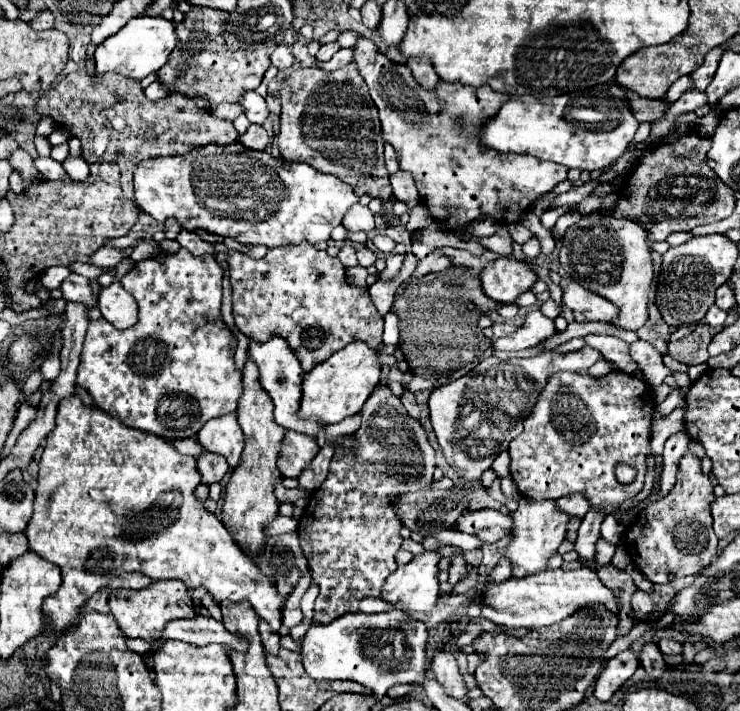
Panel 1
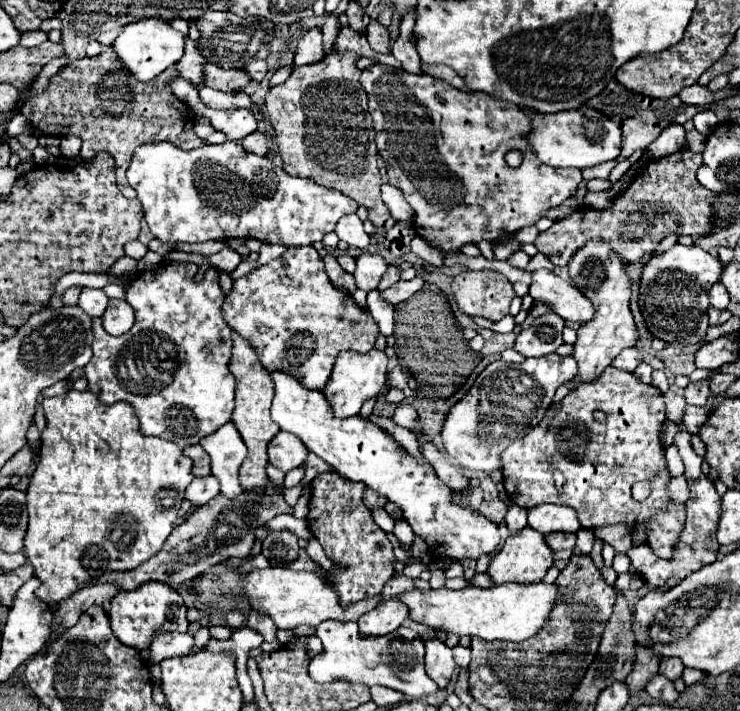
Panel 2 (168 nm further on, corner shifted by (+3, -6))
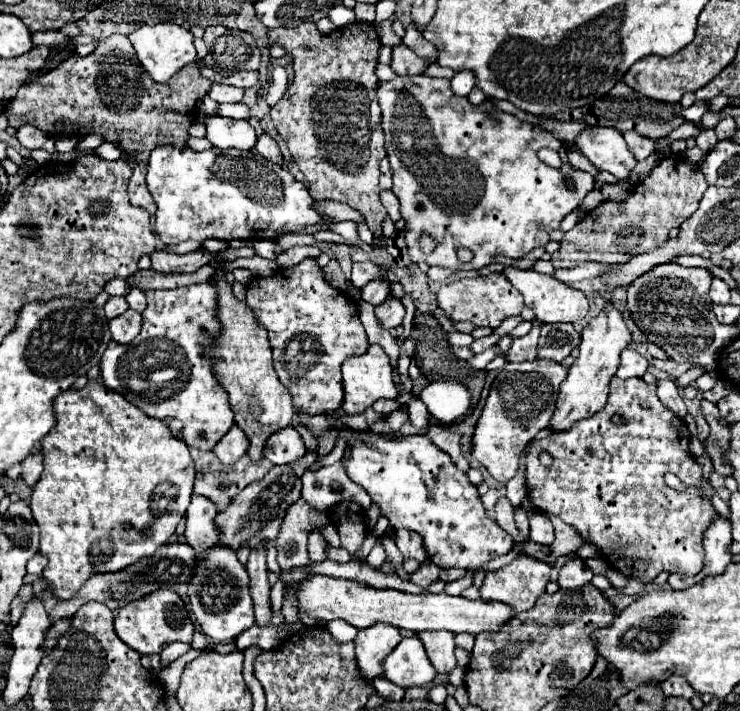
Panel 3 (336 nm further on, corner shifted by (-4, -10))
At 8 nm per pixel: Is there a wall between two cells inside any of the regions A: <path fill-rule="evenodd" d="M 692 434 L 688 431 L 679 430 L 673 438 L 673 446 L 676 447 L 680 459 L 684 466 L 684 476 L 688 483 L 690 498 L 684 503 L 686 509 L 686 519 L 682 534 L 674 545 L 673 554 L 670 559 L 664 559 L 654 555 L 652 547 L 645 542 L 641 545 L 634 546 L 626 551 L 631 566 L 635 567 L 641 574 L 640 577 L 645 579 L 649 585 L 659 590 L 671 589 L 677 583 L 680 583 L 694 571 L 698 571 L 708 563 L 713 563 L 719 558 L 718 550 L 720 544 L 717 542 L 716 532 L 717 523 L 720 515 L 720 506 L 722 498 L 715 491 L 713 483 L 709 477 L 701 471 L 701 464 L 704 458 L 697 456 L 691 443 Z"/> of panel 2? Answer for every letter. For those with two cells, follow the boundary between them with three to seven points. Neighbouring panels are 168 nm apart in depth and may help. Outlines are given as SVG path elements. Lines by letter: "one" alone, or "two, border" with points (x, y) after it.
A: one

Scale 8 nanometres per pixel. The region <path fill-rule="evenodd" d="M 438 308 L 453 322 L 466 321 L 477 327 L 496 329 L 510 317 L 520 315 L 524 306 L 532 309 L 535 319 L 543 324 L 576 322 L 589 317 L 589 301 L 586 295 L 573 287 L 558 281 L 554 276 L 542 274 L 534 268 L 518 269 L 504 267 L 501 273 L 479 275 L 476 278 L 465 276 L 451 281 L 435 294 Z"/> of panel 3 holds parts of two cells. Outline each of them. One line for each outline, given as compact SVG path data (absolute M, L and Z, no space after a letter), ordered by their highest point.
M505 266L501 273L515 289L518 289L519 294L524 298L525 306L534 311L535 319L539 322L543 324L573 323L589 317L589 301L586 295L582 291L558 281L554 276L542 274L532 267L524 270Z
M503 273L480 274L476 278L463 276L441 287L435 297L438 308L453 322L470 321L476 328L490 327L493 330L500 327L505 319L520 315L525 306L524 298Z

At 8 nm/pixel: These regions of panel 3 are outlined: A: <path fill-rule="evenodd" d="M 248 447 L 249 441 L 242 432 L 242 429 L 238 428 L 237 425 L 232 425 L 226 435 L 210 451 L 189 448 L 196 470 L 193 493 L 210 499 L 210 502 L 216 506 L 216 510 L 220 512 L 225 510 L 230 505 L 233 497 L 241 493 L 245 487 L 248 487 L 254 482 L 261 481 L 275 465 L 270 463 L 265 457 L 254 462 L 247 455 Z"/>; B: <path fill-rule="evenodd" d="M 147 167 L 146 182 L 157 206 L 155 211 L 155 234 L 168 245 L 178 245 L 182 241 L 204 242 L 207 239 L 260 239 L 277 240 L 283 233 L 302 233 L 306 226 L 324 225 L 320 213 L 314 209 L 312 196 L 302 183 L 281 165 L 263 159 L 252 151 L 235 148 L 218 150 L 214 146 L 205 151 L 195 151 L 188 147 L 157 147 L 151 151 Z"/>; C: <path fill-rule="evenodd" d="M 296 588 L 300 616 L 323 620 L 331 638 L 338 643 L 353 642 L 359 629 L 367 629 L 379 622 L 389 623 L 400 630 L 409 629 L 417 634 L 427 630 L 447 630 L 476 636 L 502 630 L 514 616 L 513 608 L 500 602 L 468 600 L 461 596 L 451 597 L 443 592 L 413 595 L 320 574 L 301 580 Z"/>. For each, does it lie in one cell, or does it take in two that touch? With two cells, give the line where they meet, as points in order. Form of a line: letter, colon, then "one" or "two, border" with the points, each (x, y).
A: two, border (211, 449), (227, 464), (246, 455)
B: one
C: two, border (324, 623), (340, 618), (358, 629)

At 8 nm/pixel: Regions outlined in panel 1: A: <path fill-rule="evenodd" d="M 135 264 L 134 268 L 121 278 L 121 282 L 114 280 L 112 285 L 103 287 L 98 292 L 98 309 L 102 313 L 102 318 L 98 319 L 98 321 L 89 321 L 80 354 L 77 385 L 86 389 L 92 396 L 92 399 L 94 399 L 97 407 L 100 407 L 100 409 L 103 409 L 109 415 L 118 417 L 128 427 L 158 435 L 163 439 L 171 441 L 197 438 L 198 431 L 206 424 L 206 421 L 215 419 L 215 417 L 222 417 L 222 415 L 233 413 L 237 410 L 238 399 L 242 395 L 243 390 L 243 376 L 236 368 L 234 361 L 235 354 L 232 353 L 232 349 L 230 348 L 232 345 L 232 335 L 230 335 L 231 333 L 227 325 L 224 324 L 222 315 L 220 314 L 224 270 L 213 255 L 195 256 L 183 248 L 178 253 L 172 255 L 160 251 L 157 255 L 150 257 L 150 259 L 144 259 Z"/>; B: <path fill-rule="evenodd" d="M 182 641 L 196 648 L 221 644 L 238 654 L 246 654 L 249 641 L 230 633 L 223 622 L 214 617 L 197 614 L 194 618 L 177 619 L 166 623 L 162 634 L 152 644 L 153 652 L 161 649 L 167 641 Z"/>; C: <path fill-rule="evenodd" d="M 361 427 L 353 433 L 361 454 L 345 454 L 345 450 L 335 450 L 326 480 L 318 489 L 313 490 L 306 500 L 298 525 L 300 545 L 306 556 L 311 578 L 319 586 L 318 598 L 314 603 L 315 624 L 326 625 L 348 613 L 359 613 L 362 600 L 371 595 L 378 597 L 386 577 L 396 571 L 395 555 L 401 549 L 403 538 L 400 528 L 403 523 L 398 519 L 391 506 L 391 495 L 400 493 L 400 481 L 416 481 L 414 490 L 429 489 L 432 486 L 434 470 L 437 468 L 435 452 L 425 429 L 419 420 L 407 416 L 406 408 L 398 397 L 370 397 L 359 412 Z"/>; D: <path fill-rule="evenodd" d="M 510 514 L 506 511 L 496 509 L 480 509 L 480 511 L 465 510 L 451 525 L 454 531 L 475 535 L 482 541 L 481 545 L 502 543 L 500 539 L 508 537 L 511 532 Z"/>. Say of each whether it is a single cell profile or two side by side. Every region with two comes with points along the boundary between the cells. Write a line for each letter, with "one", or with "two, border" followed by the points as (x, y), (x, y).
A: two, border (121, 282), (137, 304), (136, 322), (121, 329), (102, 318)
B: one
C: one
D: one

